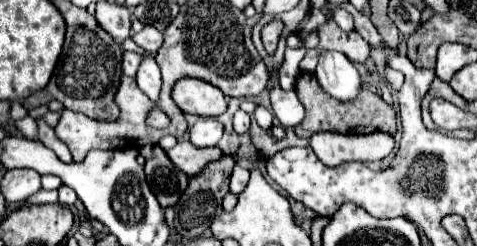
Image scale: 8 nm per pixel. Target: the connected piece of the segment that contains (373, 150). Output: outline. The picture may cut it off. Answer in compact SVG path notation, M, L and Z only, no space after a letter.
M317 132L311 136L309 144L325 166L339 166L343 162L383 160L393 152L393 136L385 132L359 134L359 136Z

